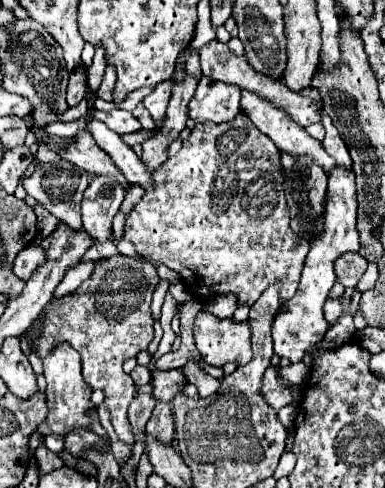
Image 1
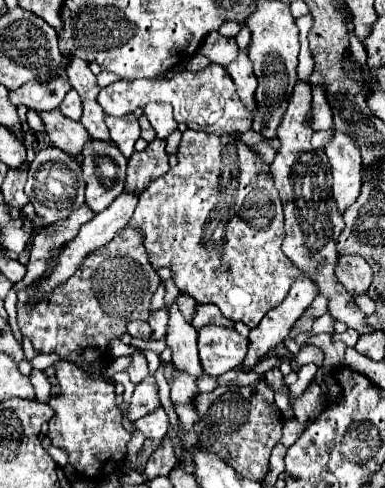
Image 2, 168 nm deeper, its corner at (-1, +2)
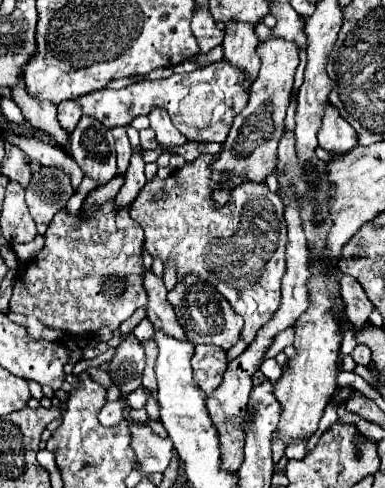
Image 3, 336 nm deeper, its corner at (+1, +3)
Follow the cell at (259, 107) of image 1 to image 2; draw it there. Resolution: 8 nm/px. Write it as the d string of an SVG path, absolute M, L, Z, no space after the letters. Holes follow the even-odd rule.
M247 51L239 53L239 57L227 67L227 73L231 75L233 83L237 85L237 93L241 97L243 105L253 113L253 109L257 109L257 105L253 105L253 93L257 89L257 77L253 73Z

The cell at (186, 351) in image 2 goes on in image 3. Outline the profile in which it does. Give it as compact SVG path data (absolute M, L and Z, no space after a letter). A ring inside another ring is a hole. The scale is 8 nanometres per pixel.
M145 268L145 292L147 292L147 320L157 328L163 330L165 334L177 338L177 340L187 340L183 326L179 324L173 306L167 302L167 288L161 278L157 278L149 268Z

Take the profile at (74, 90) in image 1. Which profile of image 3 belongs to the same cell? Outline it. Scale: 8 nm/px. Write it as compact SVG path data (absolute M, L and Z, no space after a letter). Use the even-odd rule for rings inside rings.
M67 100L63 104L57 106L59 108L59 124L65 128L65 132L73 132L75 130L75 124L79 122L81 118L81 108L75 100Z

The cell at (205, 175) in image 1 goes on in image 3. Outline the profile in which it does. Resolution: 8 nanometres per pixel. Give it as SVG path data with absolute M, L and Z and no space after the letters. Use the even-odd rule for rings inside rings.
M199 156L193 164L185 164L181 170L173 172L169 178L159 180L157 176L145 184L143 192L135 198L131 206L131 218L141 224L145 230L145 248L153 258L161 258L163 262L175 260L179 280L187 274L195 274L201 280L215 286L231 304L231 308L245 320L245 328L241 338L245 344L255 340L259 328L275 316L275 310L281 304L281 280L285 276L285 244L287 244L287 226L283 218L283 202L277 194L273 194L267 184L241 184L231 190L231 200L227 206L217 210L211 200L211 192L215 182L211 180L211 162L215 156Z

